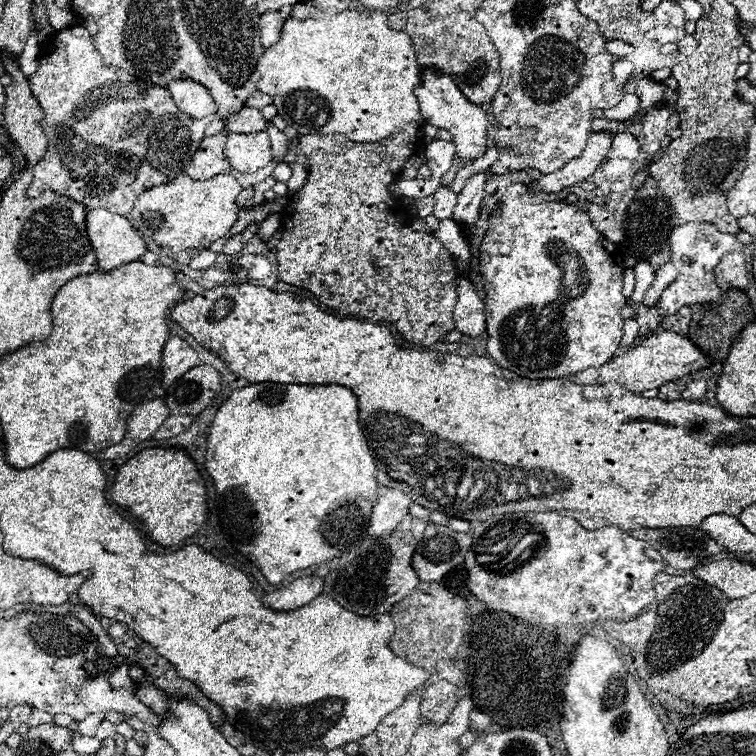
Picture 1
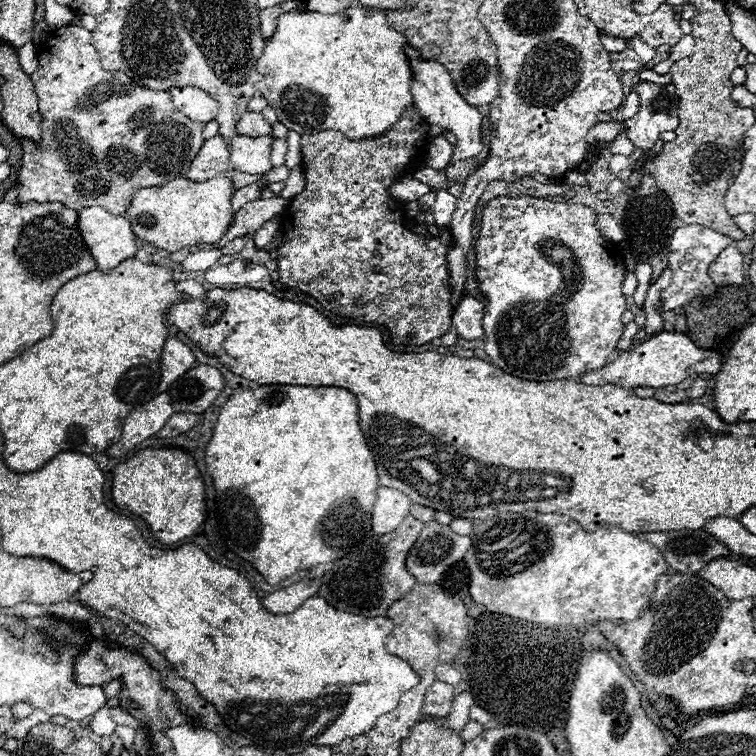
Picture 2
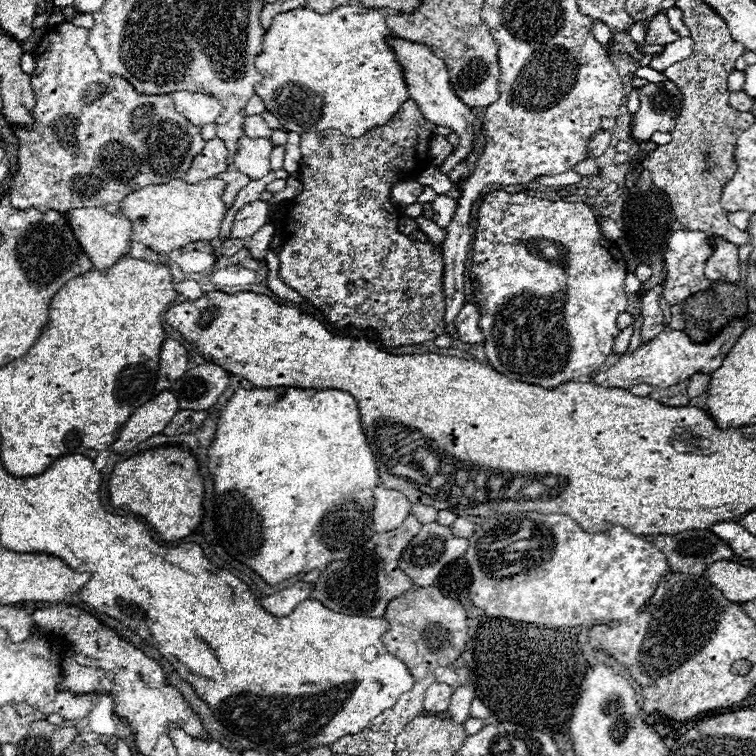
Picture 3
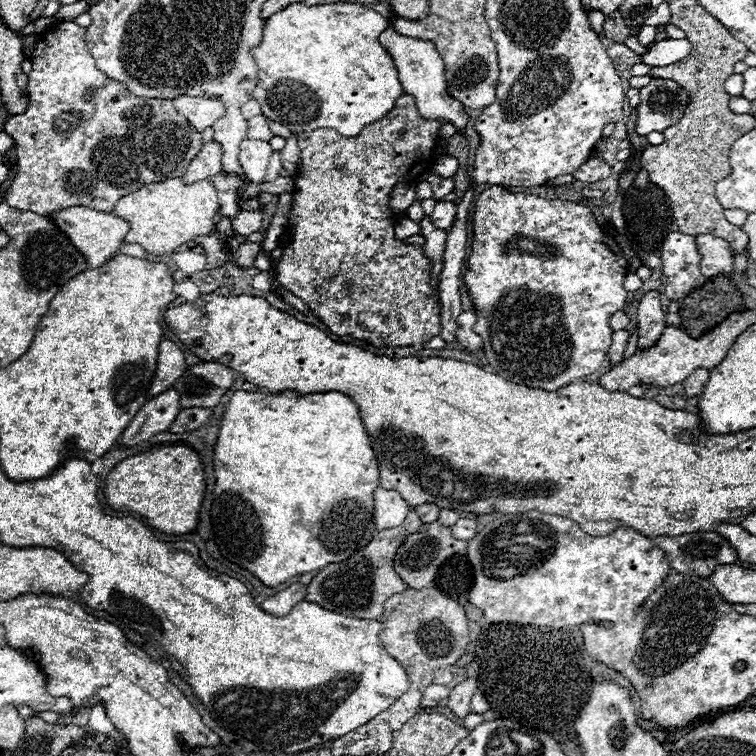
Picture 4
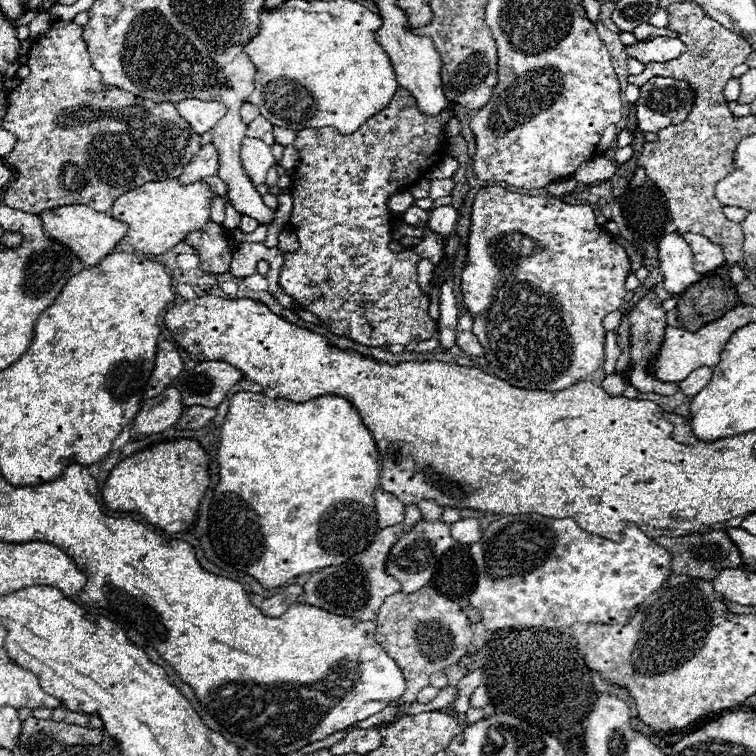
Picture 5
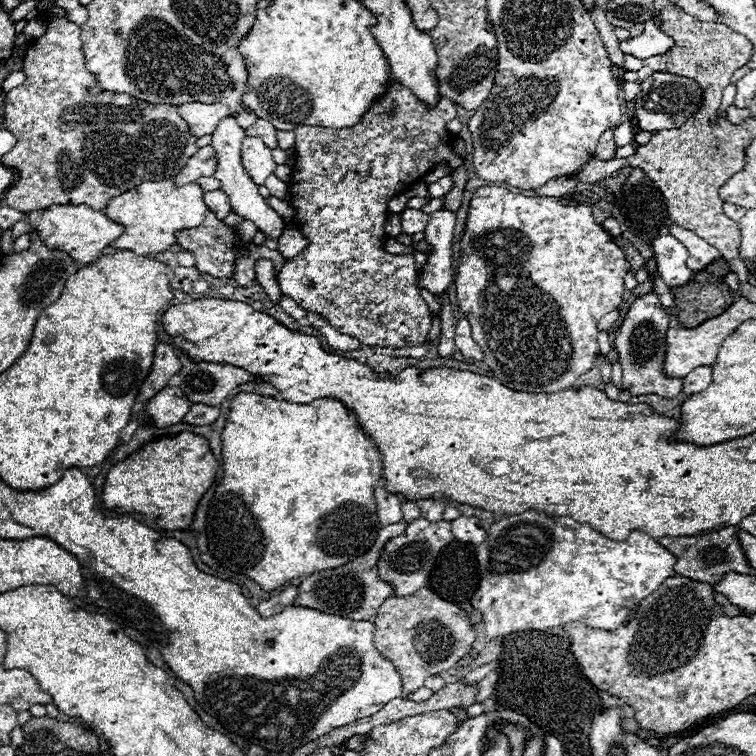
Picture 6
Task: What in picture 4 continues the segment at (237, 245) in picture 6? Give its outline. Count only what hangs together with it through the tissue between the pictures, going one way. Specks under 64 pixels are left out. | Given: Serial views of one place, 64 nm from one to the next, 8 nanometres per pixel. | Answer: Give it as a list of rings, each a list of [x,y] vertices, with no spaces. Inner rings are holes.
[[[214,230],[208,236],[196,236],[194,238],[196,244],[200,244],[204,248],[204,256],[206,256],[206,268],[208,270],[216,270],[220,266],[224,266],[224,262],[228,260],[228,252],[226,252],[226,242],[220,240],[220,232]]]

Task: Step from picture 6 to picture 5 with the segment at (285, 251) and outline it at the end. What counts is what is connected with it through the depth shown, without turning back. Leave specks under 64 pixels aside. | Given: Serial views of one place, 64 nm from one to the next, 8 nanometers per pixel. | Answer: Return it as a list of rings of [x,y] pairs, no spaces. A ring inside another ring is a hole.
[[[282,230],[278,234],[278,250],[282,250],[284,254],[288,254],[288,252],[292,254],[298,248],[300,248],[300,242],[298,242],[298,238],[296,238],[296,234],[292,230]]]

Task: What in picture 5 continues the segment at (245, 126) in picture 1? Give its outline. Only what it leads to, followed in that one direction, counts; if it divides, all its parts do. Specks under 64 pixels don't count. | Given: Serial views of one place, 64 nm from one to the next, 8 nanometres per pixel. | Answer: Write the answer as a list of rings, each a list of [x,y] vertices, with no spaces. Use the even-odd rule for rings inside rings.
[[[258,116],[256,120],[252,120],[248,124],[246,136],[258,136],[260,140],[266,140],[266,144],[270,144],[270,146],[276,142],[274,134],[272,134],[272,124],[266,118],[262,118],[262,116]]]

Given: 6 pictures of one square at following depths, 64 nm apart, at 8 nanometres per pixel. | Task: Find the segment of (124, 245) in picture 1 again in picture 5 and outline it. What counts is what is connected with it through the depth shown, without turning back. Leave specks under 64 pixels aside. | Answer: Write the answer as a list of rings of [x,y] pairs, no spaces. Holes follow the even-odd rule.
[[[60,206],[48,212],[40,212],[38,218],[42,220],[42,230],[50,240],[74,250],[80,256],[80,260],[88,266],[96,266],[102,258],[106,258],[128,230],[124,222],[114,220],[108,214],[96,212],[90,206]]]

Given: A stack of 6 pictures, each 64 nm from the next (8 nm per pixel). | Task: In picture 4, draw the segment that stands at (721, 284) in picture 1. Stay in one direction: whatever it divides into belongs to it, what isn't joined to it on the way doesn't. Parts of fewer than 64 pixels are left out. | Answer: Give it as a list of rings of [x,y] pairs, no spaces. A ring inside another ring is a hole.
[[[700,234],[700,236],[696,236],[696,246],[702,256],[702,260],[700,260],[702,276],[706,276],[706,278],[716,276],[716,274],[726,274],[730,278],[734,276],[734,272],[732,272],[734,256],[732,256],[730,244],[726,244],[726,240],[708,236],[708,234]]]

